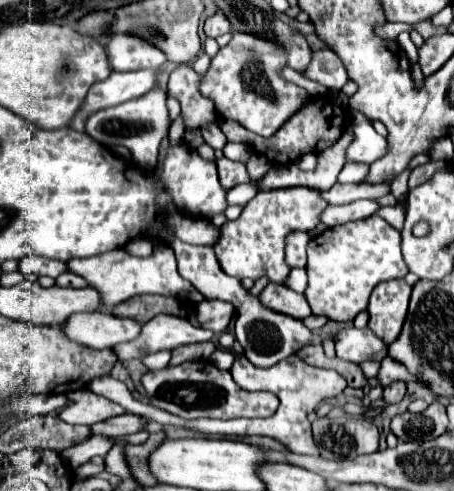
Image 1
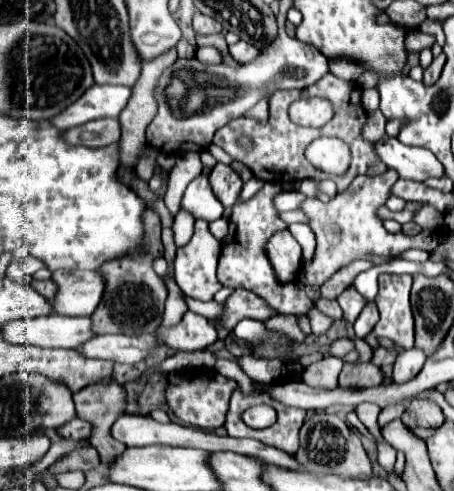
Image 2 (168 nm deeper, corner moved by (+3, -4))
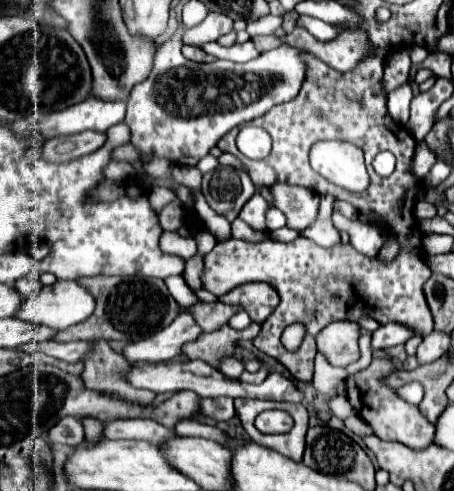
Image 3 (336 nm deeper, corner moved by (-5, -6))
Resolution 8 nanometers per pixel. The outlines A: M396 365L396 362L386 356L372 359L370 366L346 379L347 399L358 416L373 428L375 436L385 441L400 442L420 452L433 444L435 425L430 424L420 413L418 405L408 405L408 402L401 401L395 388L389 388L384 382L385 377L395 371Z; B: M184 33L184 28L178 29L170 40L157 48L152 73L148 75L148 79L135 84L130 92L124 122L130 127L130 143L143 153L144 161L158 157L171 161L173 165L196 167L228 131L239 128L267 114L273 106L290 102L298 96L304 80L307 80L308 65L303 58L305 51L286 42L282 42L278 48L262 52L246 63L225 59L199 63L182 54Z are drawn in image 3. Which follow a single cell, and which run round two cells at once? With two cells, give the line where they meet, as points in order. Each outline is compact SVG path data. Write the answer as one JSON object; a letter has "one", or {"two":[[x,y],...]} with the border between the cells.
{"A":"one","B":"one"}

